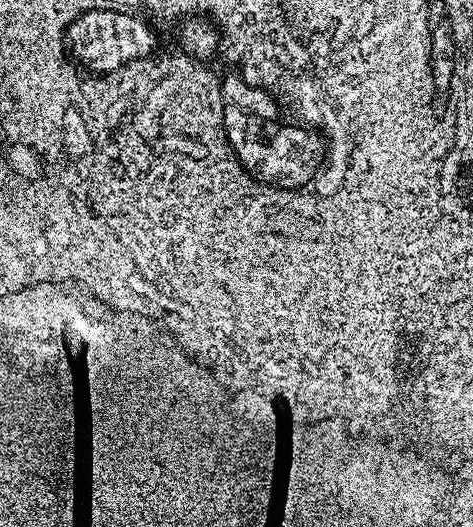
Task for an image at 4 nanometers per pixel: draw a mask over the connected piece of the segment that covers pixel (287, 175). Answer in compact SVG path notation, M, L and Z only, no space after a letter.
M239 75L233 77L232 93L224 93L224 134L239 165L255 181L274 189L307 186L307 181L311 182L321 172L320 164L326 161L326 142L323 136L300 123L283 125L276 98L265 89L248 84Z

